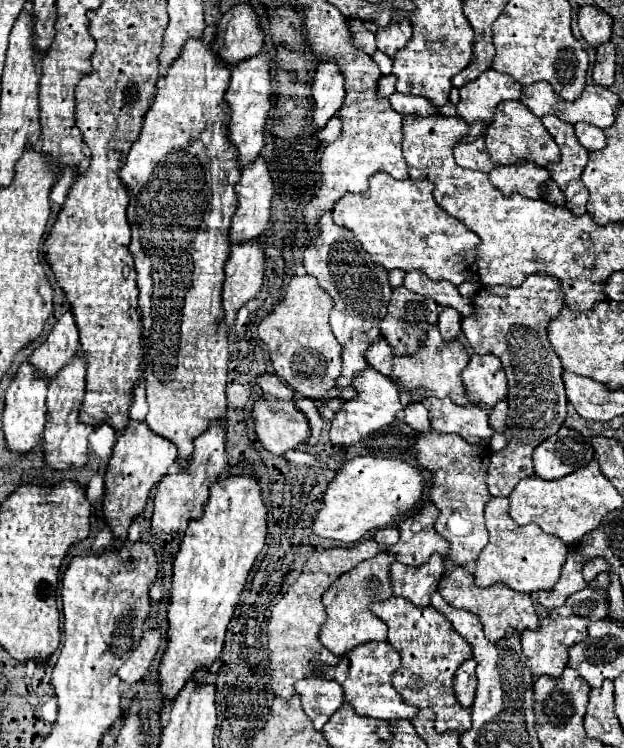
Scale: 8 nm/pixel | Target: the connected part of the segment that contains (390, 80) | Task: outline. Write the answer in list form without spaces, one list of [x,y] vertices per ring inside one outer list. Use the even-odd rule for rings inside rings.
[[[382,76],[380,78],[380,84],[378,84],[378,92],[380,92],[380,96],[390,96],[396,88],[396,76]]]

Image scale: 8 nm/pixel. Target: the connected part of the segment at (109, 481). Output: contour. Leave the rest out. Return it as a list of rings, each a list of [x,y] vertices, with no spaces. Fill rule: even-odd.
[[[130,420],[128,426],[118,434],[118,442],[112,450],[104,478],[104,518],[116,538],[126,538],[130,522],[144,510],[150,490],[164,474],[170,472],[176,460],[176,444],[164,440],[164,436],[156,436],[146,422]]]

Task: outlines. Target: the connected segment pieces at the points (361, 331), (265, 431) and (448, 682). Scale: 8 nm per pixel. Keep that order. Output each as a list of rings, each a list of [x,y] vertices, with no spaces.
[[[332,210],[324,212],[324,216],[320,218],[316,240],[312,240],[312,244],[308,244],[308,248],[304,250],[304,268],[334,300],[330,326],[336,340],[340,340],[342,344],[342,374],[336,378],[336,388],[350,386],[350,382],[368,368],[364,352],[370,348],[370,344],[382,340],[380,322],[386,316],[388,300],[392,294],[388,270],[372,262],[372,258],[368,258],[368,254],[360,248],[356,236],[352,236],[348,228],[340,228],[332,220]]]
[[[262,398],[254,404],[254,420],[258,440],[276,456],[284,456],[310,438],[308,418],[294,402]]]
[[[392,596],[388,600],[374,602],[370,608],[388,624],[388,642],[398,650],[402,658],[402,666],[392,678],[396,692],[408,704],[418,708],[434,708],[438,732],[468,730],[470,710],[466,710],[454,694],[454,672],[464,660],[472,658],[472,646],[468,640],[464,640],[464,636],[460,636],[452,624],[432,606],[418,608],[410,600]]]

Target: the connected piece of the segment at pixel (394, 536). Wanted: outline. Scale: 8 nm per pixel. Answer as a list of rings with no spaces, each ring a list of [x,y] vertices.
[[[396,526],[380,528],[380,530],[376,530],[374,540],[380,544],[380,548],[382,548],[382,550],[386,550],[386,548],[390,548],[392,544],[396,544],[396,542],[398,542],[398,528],[396,528]]]

